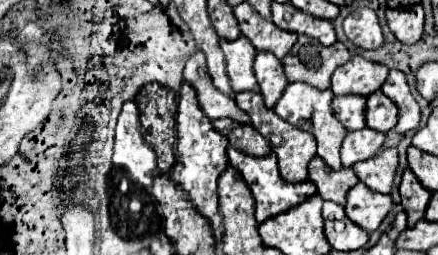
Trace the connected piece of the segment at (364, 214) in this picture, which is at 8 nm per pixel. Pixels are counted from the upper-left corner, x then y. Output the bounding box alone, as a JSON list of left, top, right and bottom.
[344,183,392,233]

